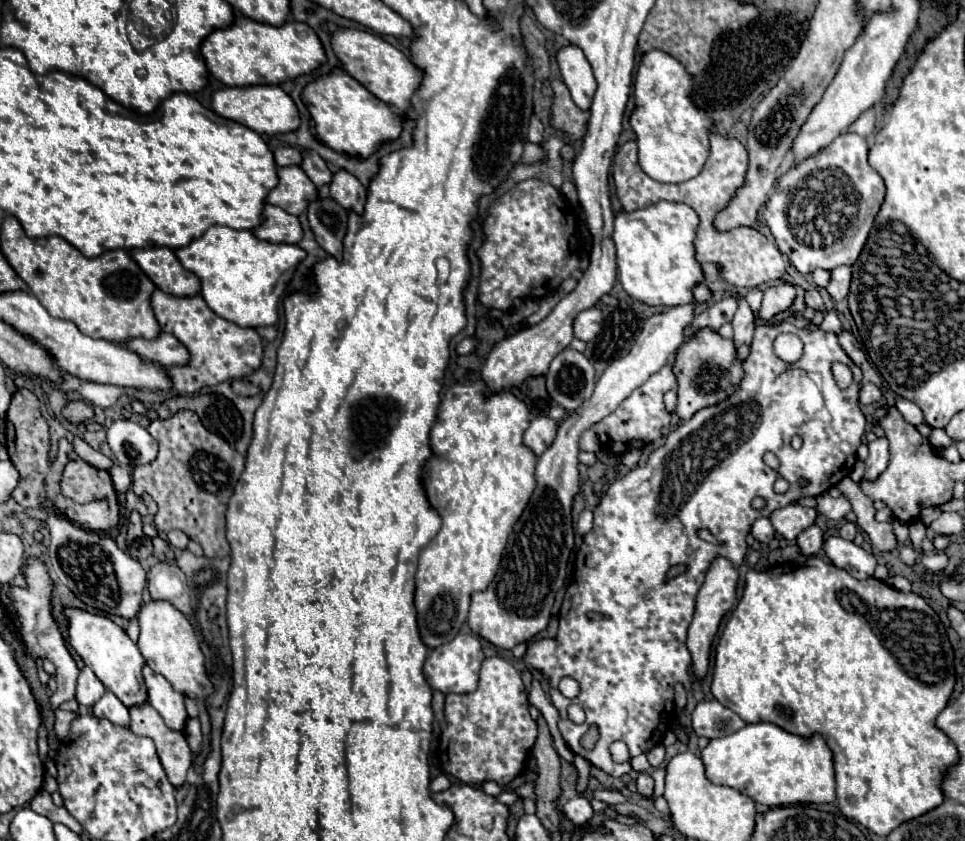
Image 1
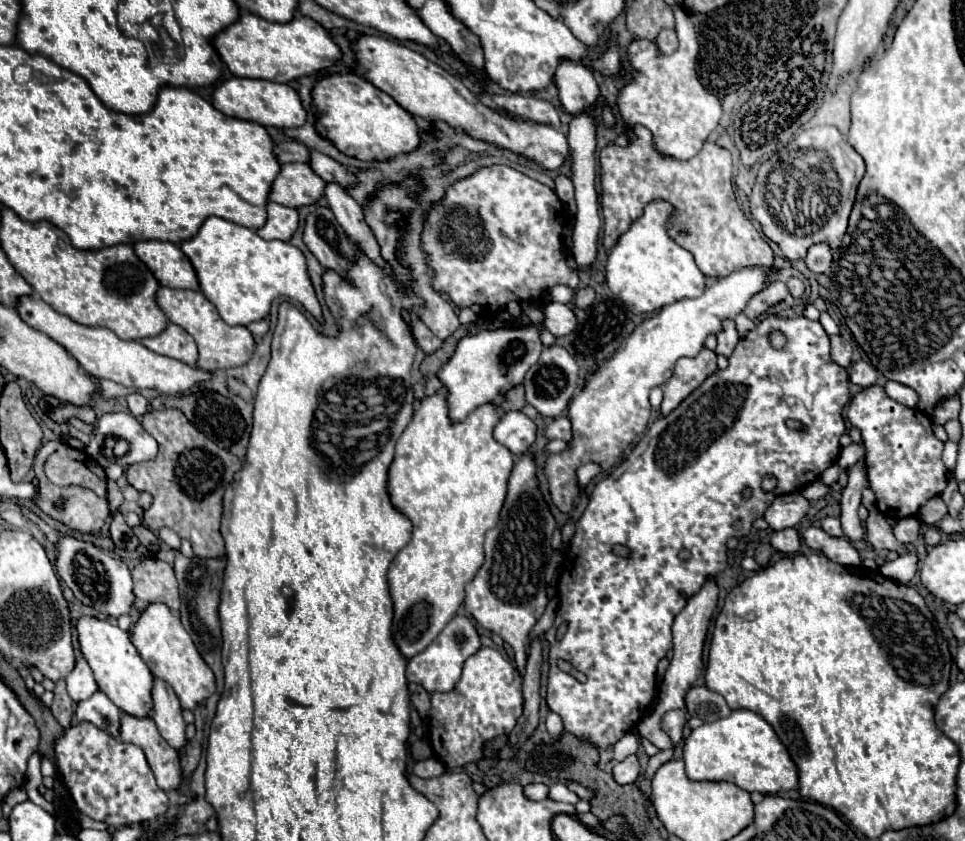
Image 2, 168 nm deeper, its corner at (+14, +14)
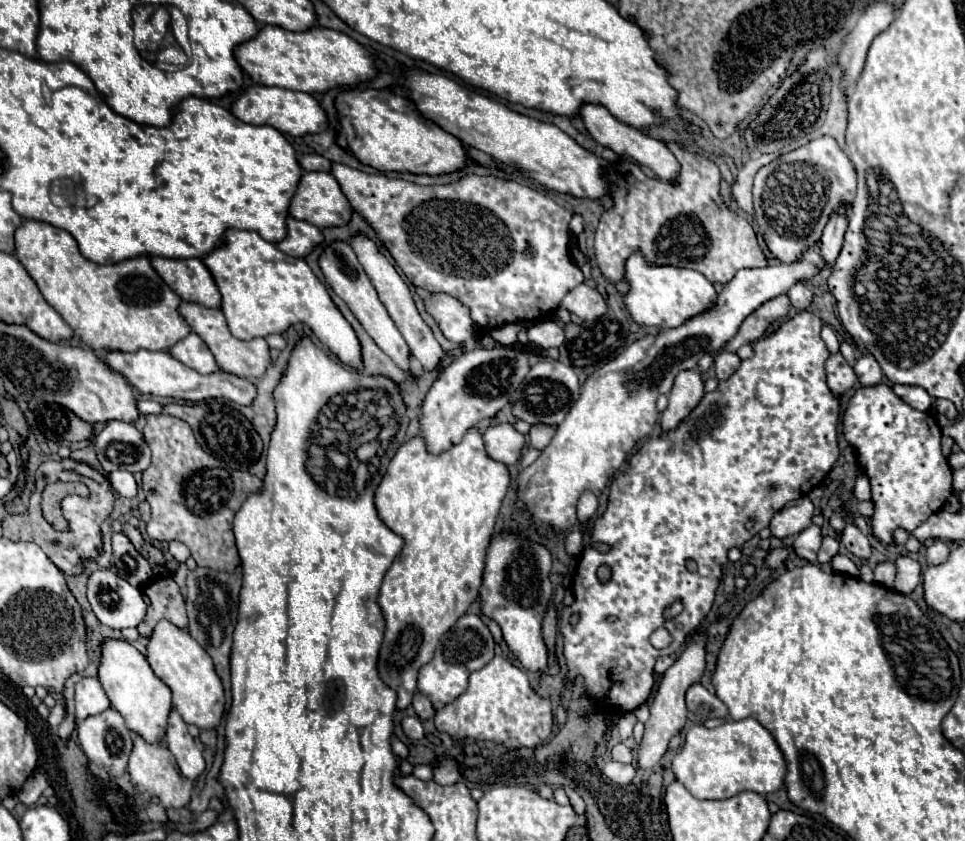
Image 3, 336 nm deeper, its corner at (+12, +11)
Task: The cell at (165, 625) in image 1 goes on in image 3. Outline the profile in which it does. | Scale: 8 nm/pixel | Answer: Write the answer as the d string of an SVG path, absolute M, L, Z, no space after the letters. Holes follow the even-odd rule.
M163 619L147 639L147 661L153 673L171 689L173 707L179 711L183 721L197 725L199 729L215 729L225 711L225 697L221 679L205 649L185 629Z

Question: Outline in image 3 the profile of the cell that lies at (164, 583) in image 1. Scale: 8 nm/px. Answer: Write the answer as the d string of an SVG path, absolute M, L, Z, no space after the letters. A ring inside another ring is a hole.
M171 577L157 579L149 583L143 589L143 599L147 603L147 615L137 625L137 631L143 637L149 637L153 627L159 619L167 619L173 625L185 629L187 627L187 613L185 613L185 601L177 587L177 583Z

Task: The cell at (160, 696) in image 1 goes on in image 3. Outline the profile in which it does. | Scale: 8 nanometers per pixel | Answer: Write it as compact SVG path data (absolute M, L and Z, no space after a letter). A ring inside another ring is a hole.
M173 707L167 719L167 731L165 731L165 743L169 747L169 751L175 755L177 765L181 769L181 773L195 781L203 769L205 769L205 761L201 755L201 749L195 745L193 737L187 731L187 723L181 719L181 715L177 713L177 709Z

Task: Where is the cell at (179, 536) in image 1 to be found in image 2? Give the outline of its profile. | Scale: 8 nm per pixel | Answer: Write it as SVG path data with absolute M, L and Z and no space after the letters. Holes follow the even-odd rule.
M161 528L159 530L159 538L173 550L179 550L179 546L181 546L181 538L171 528Z

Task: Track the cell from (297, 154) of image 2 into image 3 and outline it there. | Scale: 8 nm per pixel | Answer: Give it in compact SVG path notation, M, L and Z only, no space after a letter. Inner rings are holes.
M311 153L311 155L301 155L299 157L299 165L301 165L303 171L329 171L331 161L327 161L321 155Z

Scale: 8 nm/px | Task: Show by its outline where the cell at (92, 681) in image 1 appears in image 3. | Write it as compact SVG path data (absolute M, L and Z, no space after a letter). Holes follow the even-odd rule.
M83 677L75 685L75 715L79 721L83 721L83 717L101 713L109 705L111 703L109 703L105 691L95 677Z

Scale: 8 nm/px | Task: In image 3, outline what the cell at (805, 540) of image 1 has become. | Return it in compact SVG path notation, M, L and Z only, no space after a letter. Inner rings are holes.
M781 545L781 547L777 547L777 549L773 549L771 553L769 553L769 557L767 557L767 565L771 567L771 569L775 569L775 567L779 567L779 565L783 565L783 561L787 559L787 549Z

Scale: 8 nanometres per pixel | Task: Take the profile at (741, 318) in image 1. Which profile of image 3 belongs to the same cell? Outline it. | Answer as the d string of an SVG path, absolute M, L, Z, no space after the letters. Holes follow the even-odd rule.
M719 351L719 355L715 357L715 373L717 373L717 379L727 379L737 367L739 367L739 357L737 353L731 353L731 351Z

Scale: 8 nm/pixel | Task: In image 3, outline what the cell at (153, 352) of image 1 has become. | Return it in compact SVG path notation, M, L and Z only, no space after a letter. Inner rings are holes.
M189 333L185 339L177 341L169 353L181 361L183 365L199 371L199 373L213 373L217 371L217 363L211 355L211 351L207 349L207 345L201 341L199 335L195 333Z

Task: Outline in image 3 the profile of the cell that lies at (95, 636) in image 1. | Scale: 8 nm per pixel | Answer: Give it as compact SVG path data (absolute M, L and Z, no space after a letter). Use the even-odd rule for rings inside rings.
M103 639L97 677L111 701L111 707L121 713L125 725L133 733L139 733L145 741L163 741L171 711L171 689L153 673L145 655L125 639Z

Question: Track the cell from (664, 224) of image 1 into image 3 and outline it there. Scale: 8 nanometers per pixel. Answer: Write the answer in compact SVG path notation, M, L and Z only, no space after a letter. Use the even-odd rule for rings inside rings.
M635 251L625 261L625 281L629 285L623 295L625 309L631 313L633 321L639 325L653 327L675 327L687 317L701 313L717 297L715 287L699 271L681 269L673 265L653 265L645 259L641 251Z

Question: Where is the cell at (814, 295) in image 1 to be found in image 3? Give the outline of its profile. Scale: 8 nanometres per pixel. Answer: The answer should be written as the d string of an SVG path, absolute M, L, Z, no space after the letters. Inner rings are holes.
M795 283L789 291L787 291L789 299L791 299L791 305L799 311L807 309L811 305L811 299L813 299L813 293L803 285L803 283Z

